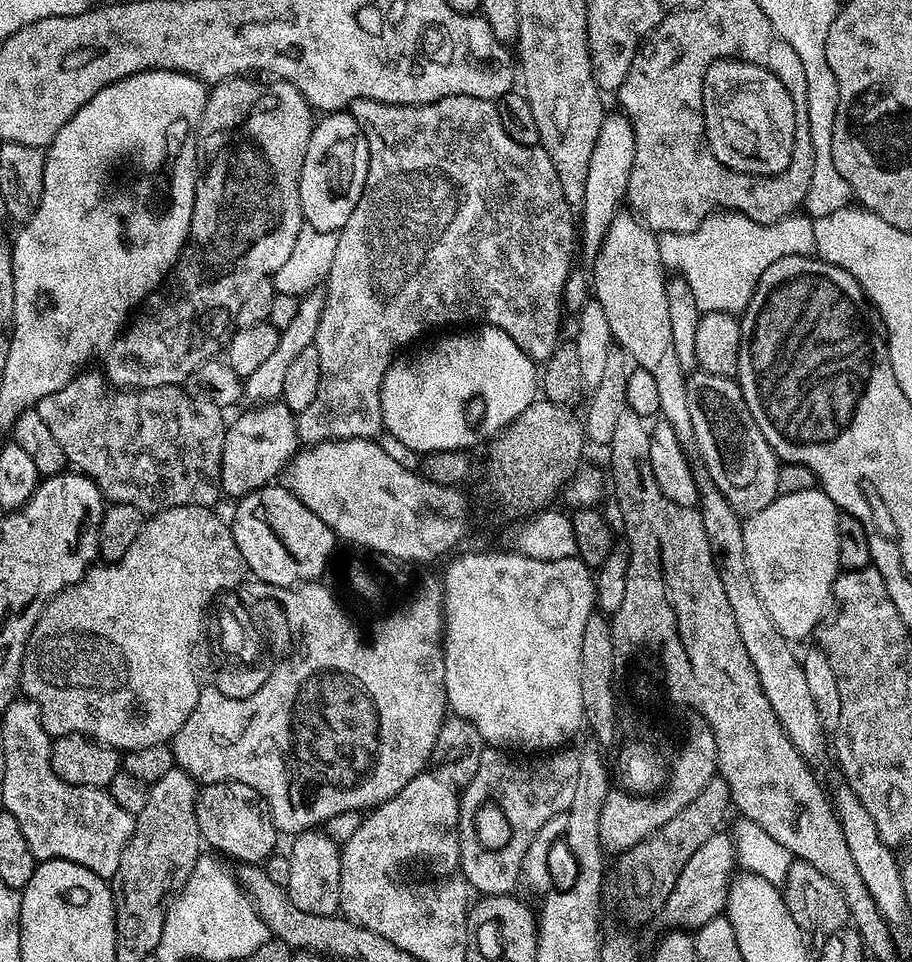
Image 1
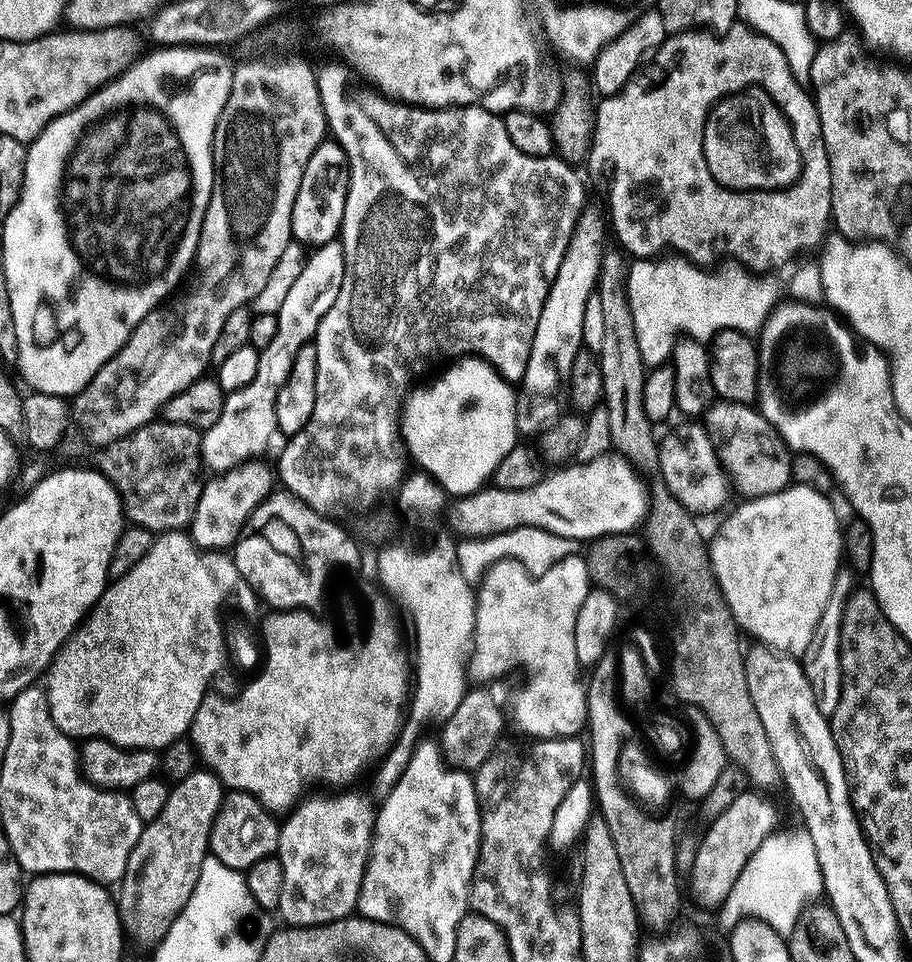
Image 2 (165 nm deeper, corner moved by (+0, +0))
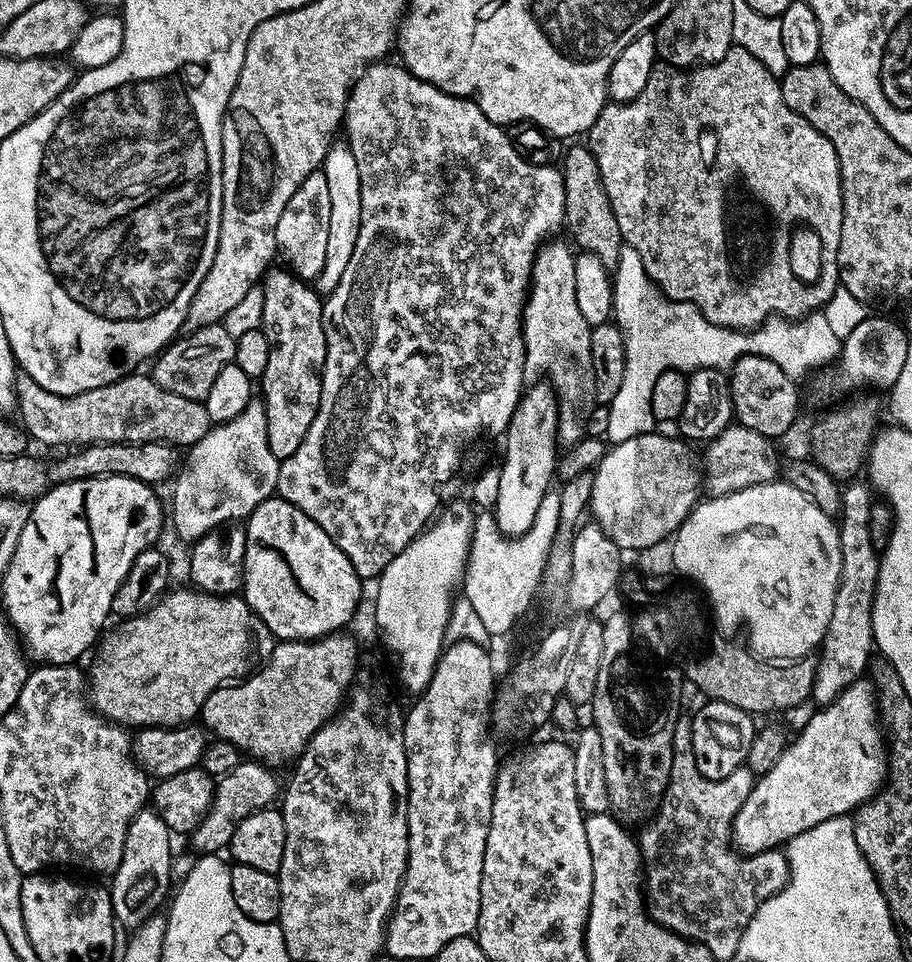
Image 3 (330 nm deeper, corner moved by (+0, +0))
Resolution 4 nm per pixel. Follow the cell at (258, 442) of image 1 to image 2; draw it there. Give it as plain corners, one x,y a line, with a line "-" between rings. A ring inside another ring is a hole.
249,461
231,471
203,481
196,513
190,525
192,540
201,550
224,552
231,549
244,534
252,512
274,491
274,472
264,462

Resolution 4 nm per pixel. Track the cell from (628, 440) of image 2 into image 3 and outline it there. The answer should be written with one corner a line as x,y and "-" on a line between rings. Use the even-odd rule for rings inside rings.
583,143
576,144
564,156
562,171
564,173
564,223
566,232
576,239
577,249
592,252
604,264
615,265
622,247
616,215
610,206
610,198
602,186
596,160

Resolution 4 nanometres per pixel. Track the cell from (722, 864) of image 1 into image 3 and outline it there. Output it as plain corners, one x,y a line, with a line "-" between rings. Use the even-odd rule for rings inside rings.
861,678
854,681
833,704
823,705
819,710
816,710
816,713
805,722
804,729
797,734
796,740
794,736
794,739
789,743
788,747
784,749
782,758
778,758
774,770
770,770
766,775
759,777
759,779
753,783
746,802
742,802
742,810
738,810
738,814
732,823
732,847
745,856
753,856
759,852
771,852
779,849
781,846
787,845
788,841
793,840
798,834
810,830
810,826
818,826
818,822
826,822
835,816
846,816
855,813
860,805
871,800
877,792
885,787
886,777
889,771
890,752
886,747
886,732
882,727
882,721
878,711
876,690
871,679

